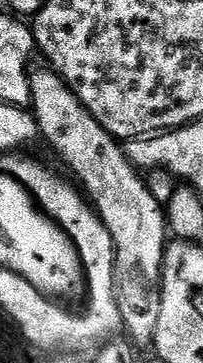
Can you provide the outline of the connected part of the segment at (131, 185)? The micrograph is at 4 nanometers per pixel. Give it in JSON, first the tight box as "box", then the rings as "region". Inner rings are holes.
{"box":[31,73,167,347],"region":[[[48,73],[32,75],[31,113],[37,120],[40,137],[49,141],[50,148],[81,181],[108,241],[109,238],[113,241],[113,291],[123,330],[130,334],[128,337],[138,347],[148,347],[159,324],[159,308],[163,308],[161,269],[167,245],[166,211],[145,187],[141,179],[144,177],[137,167],[125,157],[122,143],[93,119],[85,105],[74,96],[73,89],[59,75]]]}

